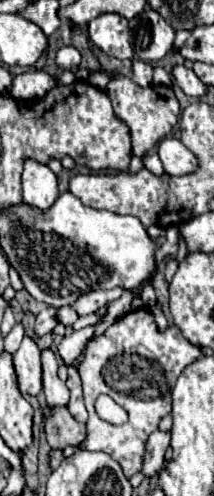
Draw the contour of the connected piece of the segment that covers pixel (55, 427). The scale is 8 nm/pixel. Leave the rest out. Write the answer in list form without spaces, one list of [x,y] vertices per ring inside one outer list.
[[[54,408],[52,418],[46,420],[44,432],[50,448],[64,450],[66,446],[82,446],[86,440],[86,426],[76,422],[66,408]]]

